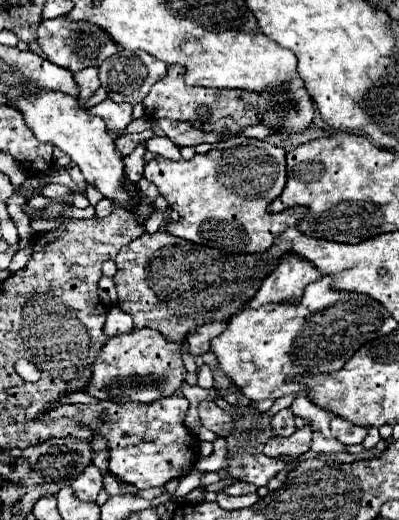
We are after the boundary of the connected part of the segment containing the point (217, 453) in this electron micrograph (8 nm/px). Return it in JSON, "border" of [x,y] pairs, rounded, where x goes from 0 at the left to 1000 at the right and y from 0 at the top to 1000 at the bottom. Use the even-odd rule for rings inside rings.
{"border":[[[541,842],[536,846],[536,869],[531,869],[531,877],[526,881],[501,881],[486,892],[486,900],[501,904],[501,908],[546,908],[551,900],[566,896],[566,873],[571,873],[571,865],[556,862],[551,858],[551,842]]]}

